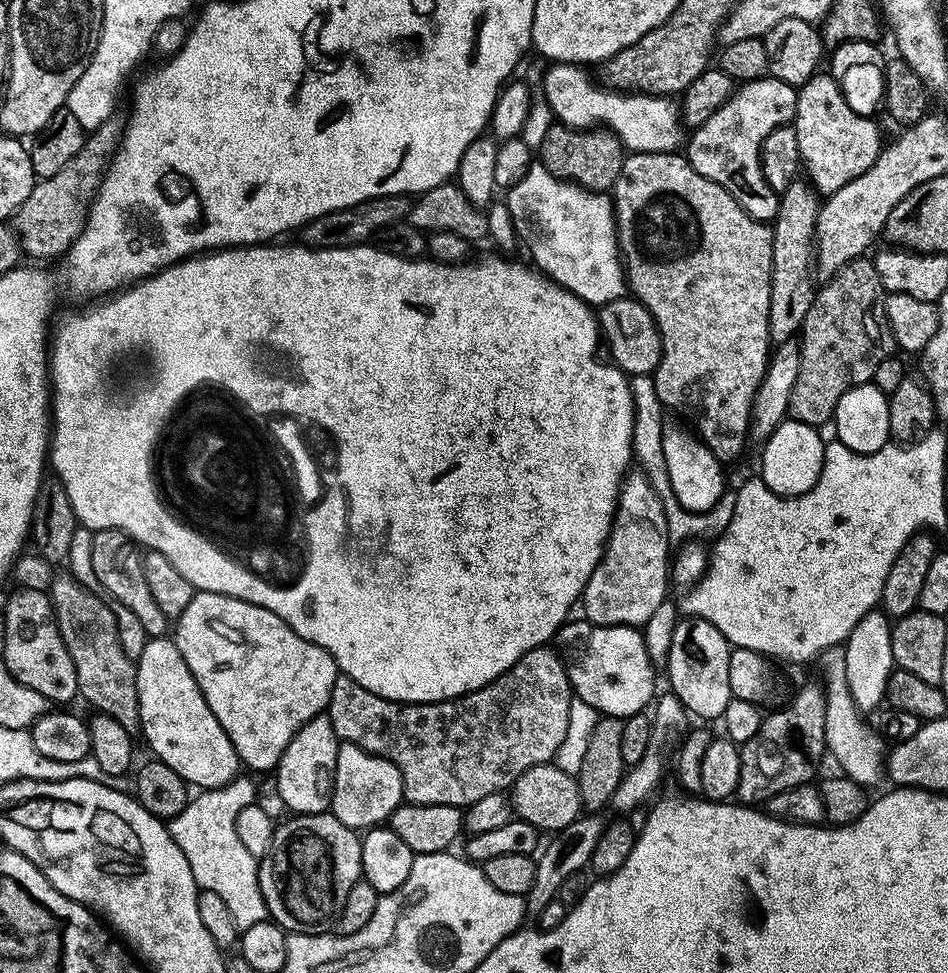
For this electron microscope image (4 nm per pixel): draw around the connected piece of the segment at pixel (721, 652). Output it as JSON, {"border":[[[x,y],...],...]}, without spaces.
{"border":[[[696,617],[684,618],[677,621],[670,642],[669,653],[664,663],[668,670],[671,693],[682,701],[685,711],[688,711],[704,720],[721,719],[727,707],[734,699],[730,688],[729,658],[732,651],[728,639],[708,622]]]}

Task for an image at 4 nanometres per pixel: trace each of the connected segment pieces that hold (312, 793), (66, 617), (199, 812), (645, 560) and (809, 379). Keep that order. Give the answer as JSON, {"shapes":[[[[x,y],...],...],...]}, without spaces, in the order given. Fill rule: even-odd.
{"shapes":[[[[324,712],[304,723],[290,740],[274,770],[274,777],[276,792],[291,813],[313,816],[331,809],[334,770],[340,745],[327,713]]],[[[63,574],[50,587],[50,595],[56,609],[56,621],[64,636],[70,658],[74,658],[74,670],[78,674],[78,696],[89,700],[102,716],[114,718],[118,726],[135,733],[140,726],[140,707],[136,689],[136,665],[122,650],[116,637],[116,623],[112,608],[104,605],[89,589],[83,588],[70,574]]],[[[240,774],[222,788],[210,788],[196,795],[189,799],[186,810],[167,825],[178,850],[182,850],[182,854],[186,854],[186,862],[190,862],[197,889],[214,890],[214,894],[220,895],[241,930],[265,923],[269,914],[258,886],[258,860],[250,854],[250,850],[246,850],[246,846],[242,846],[242,838],[238,838],[236,829],[238,814],[246,806],[257,803],[255,786],[244,774]]],[[[639,470],[629,471],[624,477],[612,533],[608,535],[608,545],[604,547],[604,557],[584,587],[583,619],[604,628],[620,626],[639,629],[669,595],[669,556],[670,545],[662,527],[661,503],[644,473]]],[[[868,258],[851,260],[817,291],[798,336],[800,365],[788,403],[791,419],[813,426],[821,426],[820,424],[826,423],[827,420],[829,423],[838,406],[838,398],[842,398],[846,390],[872,381],[874,370],[878,370],[878,362],[894,355],[897,351],[896,339],[884,313],[885,296],[884,283],[880,280],[875,263]]]]}

